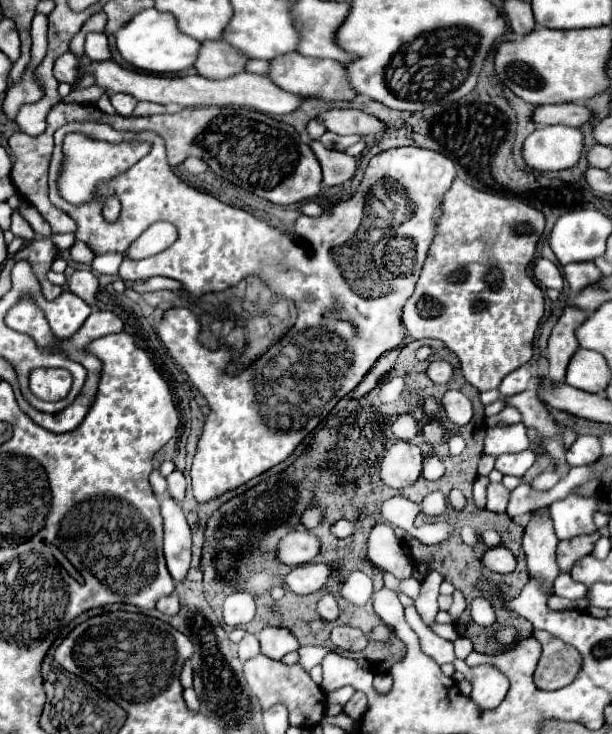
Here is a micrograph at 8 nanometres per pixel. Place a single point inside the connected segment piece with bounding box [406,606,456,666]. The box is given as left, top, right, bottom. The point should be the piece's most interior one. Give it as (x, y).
(442, 651)

